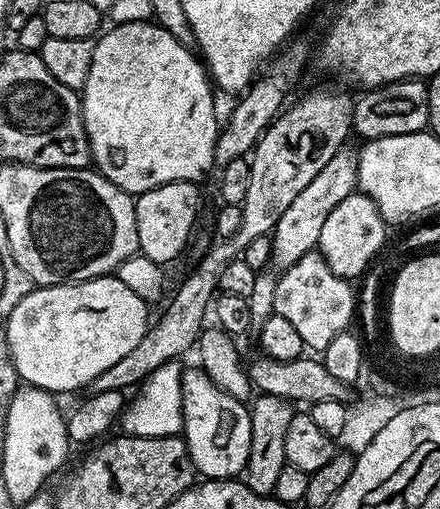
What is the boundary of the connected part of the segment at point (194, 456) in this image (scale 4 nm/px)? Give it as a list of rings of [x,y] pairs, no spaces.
[[[197,366],[184,369],[182,376],[182,437],[189,448],[190,459],[196,471],[212,481],[228,481],[236,479],[246,471],[250,445],[252,444],[252,418],[250,409],[244,401],[222,392],[204,371]]]

